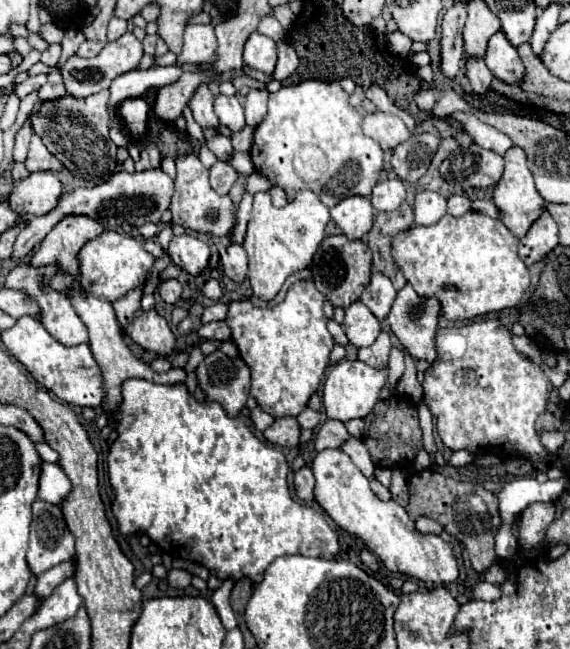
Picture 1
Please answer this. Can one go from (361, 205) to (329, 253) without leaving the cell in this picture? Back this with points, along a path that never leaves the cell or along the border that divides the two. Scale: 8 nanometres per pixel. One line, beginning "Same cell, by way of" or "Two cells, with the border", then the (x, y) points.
Two cells, with the border (340, 233), (346, 235), (346, 237), (348, 237), (348, 239), (351, 240), (366, 239)

